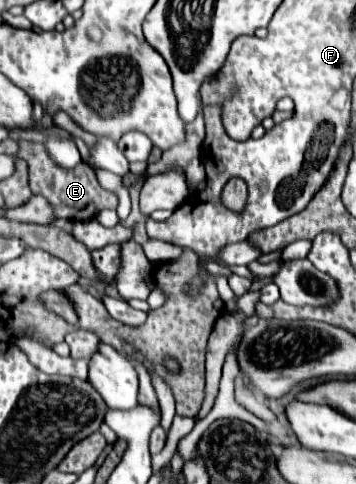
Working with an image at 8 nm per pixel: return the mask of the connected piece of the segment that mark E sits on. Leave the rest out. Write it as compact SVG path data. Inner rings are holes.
M19 141L17 155L25 159L29 165L29 187L33 195L43 195L53 205L55 217L69 219L69 221L89 221L97 217L99 211L103 209L117 209L117 203L119 203L117 195L99 185L95 171L87 163L81 163L71 171L61 169L53 165L53 161L47 157L41 143L31 143L31 141Z

